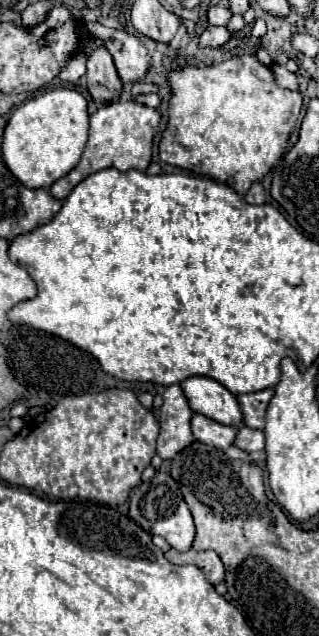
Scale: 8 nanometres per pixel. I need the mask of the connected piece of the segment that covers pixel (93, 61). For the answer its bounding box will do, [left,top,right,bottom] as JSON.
[87,46,121,102]

